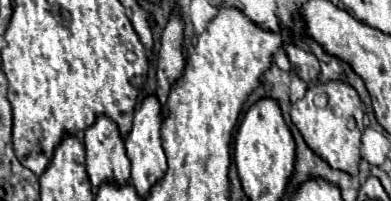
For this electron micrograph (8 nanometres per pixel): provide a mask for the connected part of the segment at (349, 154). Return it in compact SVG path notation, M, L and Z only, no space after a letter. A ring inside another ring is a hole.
M330 81L328 85L324 85L324 83L316 85L314 91L310 89L310 95L306 91L306 95L292 105L290 117L292 117L292 123L298 127L298 131L302 133L306 145L320 159L324 159L332 169L344 171L348 175L358 175L358 163L360 163L358 147L360 147L360 135L365 128L364 112L361 107L362 101L350 85L344 85L344 81ZM316 93L328 95L328 105L324 109L310 103Z

